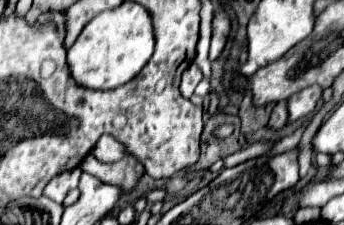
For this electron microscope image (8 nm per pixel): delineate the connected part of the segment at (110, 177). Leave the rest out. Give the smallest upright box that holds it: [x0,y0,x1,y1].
[81,156,145,194]

